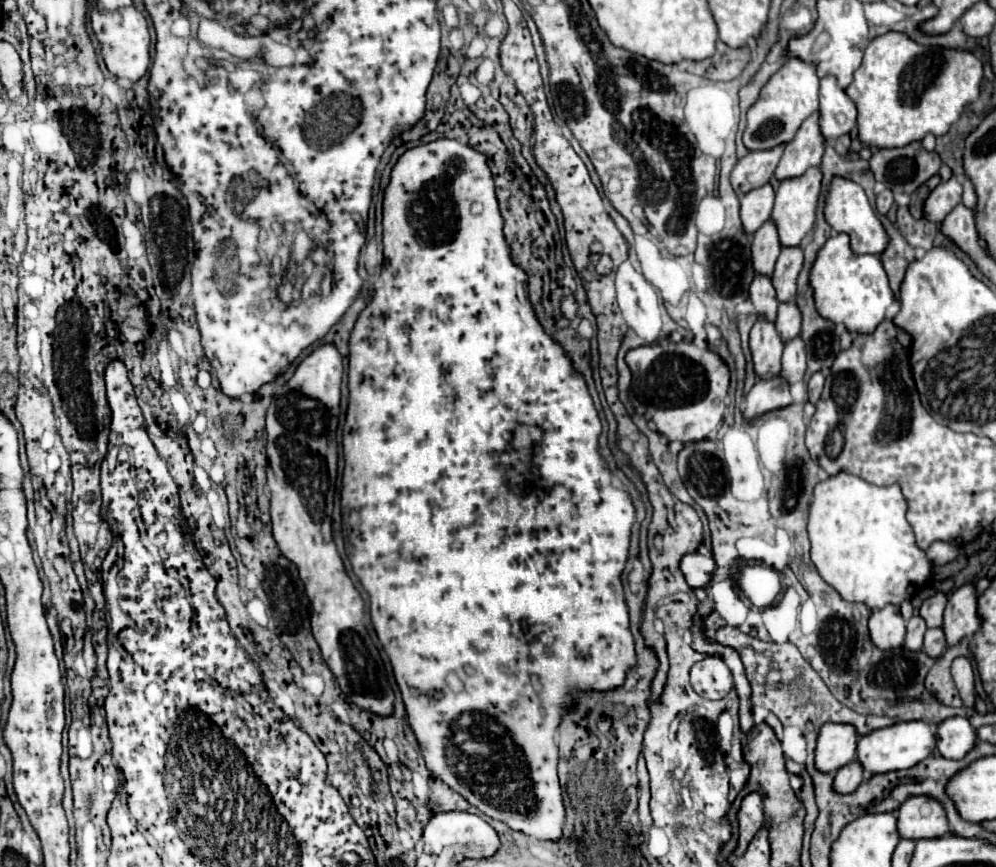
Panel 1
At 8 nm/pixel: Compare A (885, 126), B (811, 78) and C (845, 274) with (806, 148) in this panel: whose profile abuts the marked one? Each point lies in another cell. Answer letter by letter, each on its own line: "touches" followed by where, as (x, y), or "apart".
A: apart
B: touches (800, 126)
C: apart

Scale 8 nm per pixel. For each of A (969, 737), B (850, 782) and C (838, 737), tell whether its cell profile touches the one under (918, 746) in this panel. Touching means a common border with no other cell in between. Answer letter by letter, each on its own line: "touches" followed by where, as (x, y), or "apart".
A: touches (936, 739)
B: touches (862, 765)
C: touches (856, 746)

